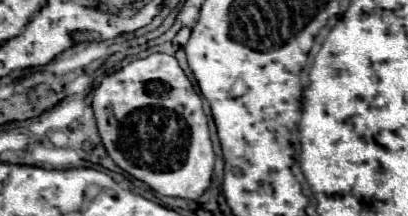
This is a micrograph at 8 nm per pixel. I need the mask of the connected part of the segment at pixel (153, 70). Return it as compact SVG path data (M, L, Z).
M157 52L105 76L93 94L93 112L103 146L121 170L149 184L157 194L163 196L197 200L207 190L215 164L215 152L207 136L207 118L201 98L195 94L193 84L173 56Z

